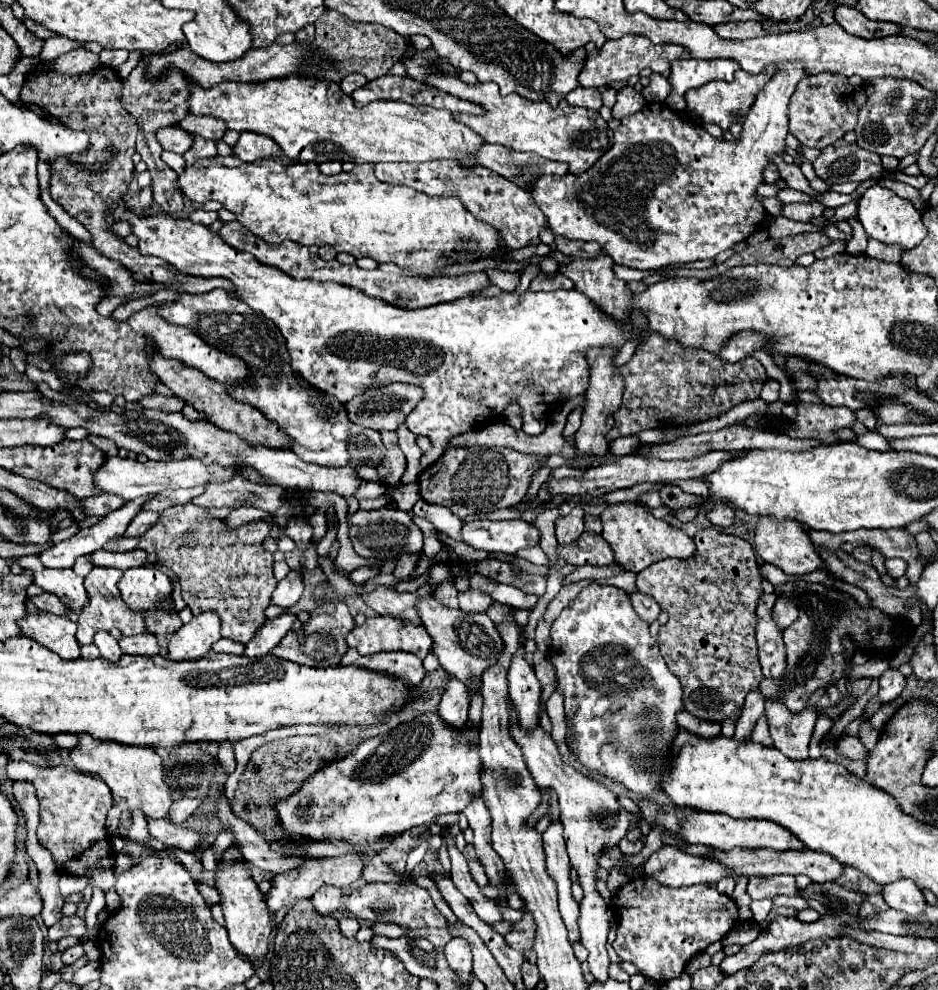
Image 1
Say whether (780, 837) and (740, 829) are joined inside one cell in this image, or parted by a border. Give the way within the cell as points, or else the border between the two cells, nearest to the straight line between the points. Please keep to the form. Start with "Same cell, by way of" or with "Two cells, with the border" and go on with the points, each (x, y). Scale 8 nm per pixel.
Same cell, by way of (759, 831), (741, 830)

